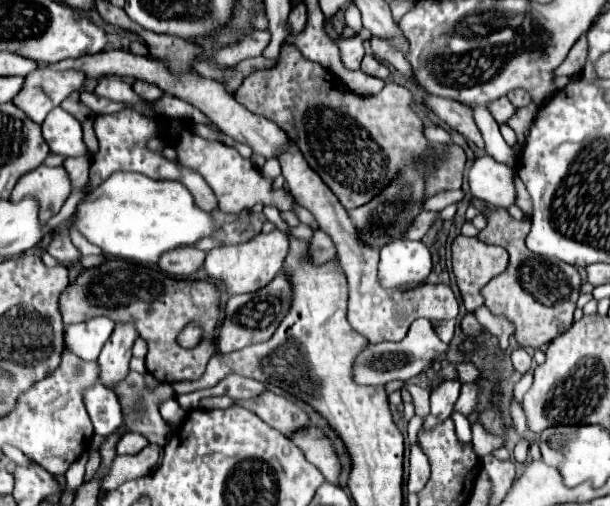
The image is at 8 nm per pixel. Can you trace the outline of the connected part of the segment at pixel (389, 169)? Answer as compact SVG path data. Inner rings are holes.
M284 44L276 66L270 72L254 72L252 76L248 76L246 86L240 86L234 96L250 112L270 118L288 134L288 138L300 148L300 152L306 158L306 162L310 164L310 168L324 180L324 184L336 194L336 198L340 200L340 204L346 210L352 210L352 208L358 208L358 206L370 202L370 198L374 198L374 194L378 194L378 190L382 190L382 186L386 186L388 182L392 182L392 178L396 178L398 168L406 164L408 156L424 158L424 156L428 156L430 148L436 148L438 152L446 152L446 158L436 160L436 174L434 174L434 170L428 172L426 198L430 198L442 190L460 190L462 188L464 164L466 164L464 150L456 144L434 144L434 142L426 140L422 134L422 120L412 110L410 90L406 90L404 86L400 86L396 82L388 82L382 92L364 98L364 96L352 92L350 88L346 88L338 76L330 76L328 70L322 68L318 62L306 60L296 46Z

